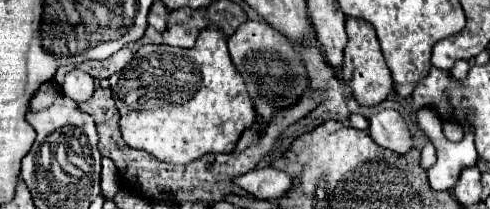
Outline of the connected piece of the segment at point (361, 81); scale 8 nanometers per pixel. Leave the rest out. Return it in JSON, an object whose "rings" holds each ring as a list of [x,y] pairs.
{"rings":[[[347,17],[347,35],[349,35],[349,41],[345,45],[345,61],[341,69],[343,83],[351,87],[351,93],[359,105],[379,105],[393,91],[393,79],[383,59],[383,53],[379,49],[375,29],[365,19]]]}

